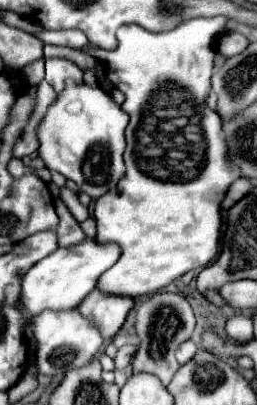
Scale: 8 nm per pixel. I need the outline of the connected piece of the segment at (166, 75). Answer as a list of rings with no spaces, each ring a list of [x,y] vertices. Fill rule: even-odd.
[[[228,17],[190,19],[166,33],[152,33],[138,25],[122,25],[116,33],[118,47],[114,51],[102,51],[91,46],[80,49],[106,63],[106,77],[126,95],[122,111],[130,117],[130,125],[126,127],[128,145],[124,151],[126,175],[114,189],[110,189],[110,193],[104,193],[94,207],[96,243],[116,243],[122,251],[120,259],[98,279],[96,287],[102,293],[126,297],[154,293],[184,273],[210,265],[218,255],[220,201],[230,183],[240,177],[238,165],[234,165],[230,159],[222,121],[212,109],[206,107],[216,57],[214,39],[220,31],[224,31],[226,23]],[[180,107],[192,107],[196,111],[190,115],[190,123],[178,123],[176,117],[180,117],[180,111],[186,115],[186,109]]]

